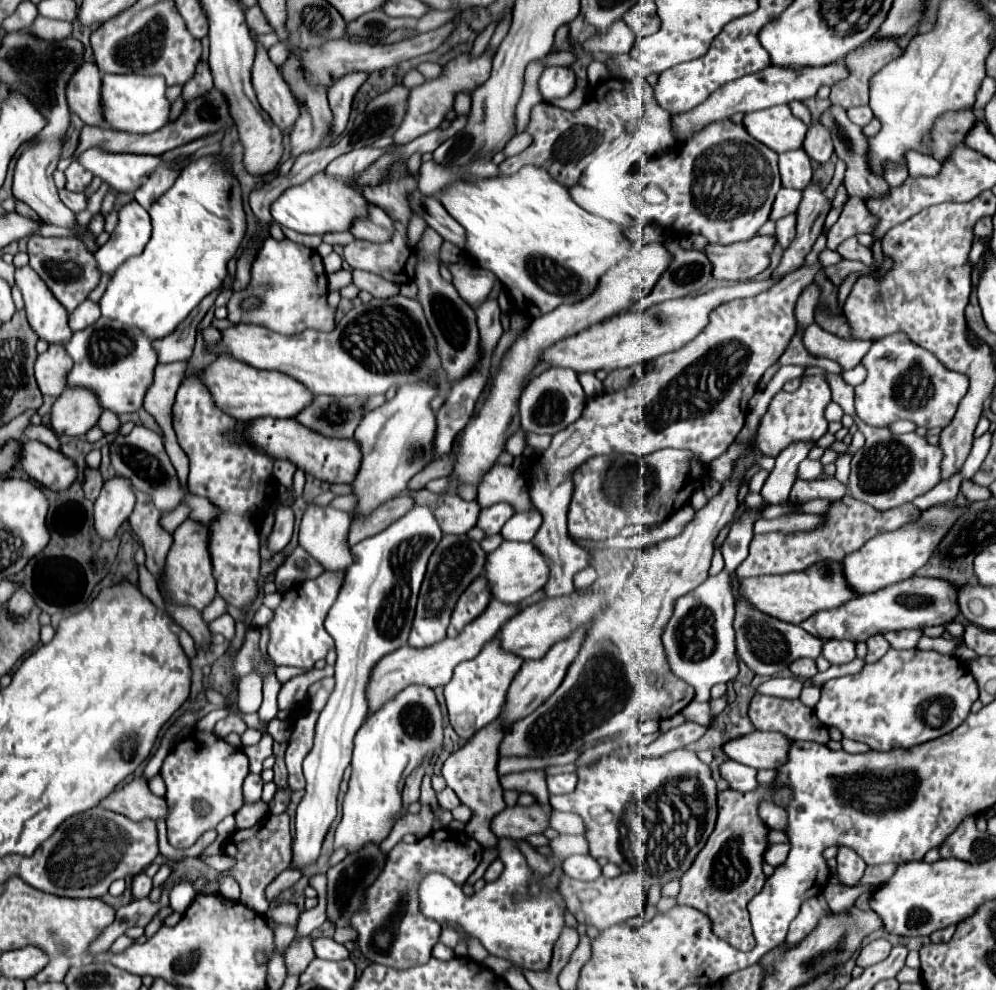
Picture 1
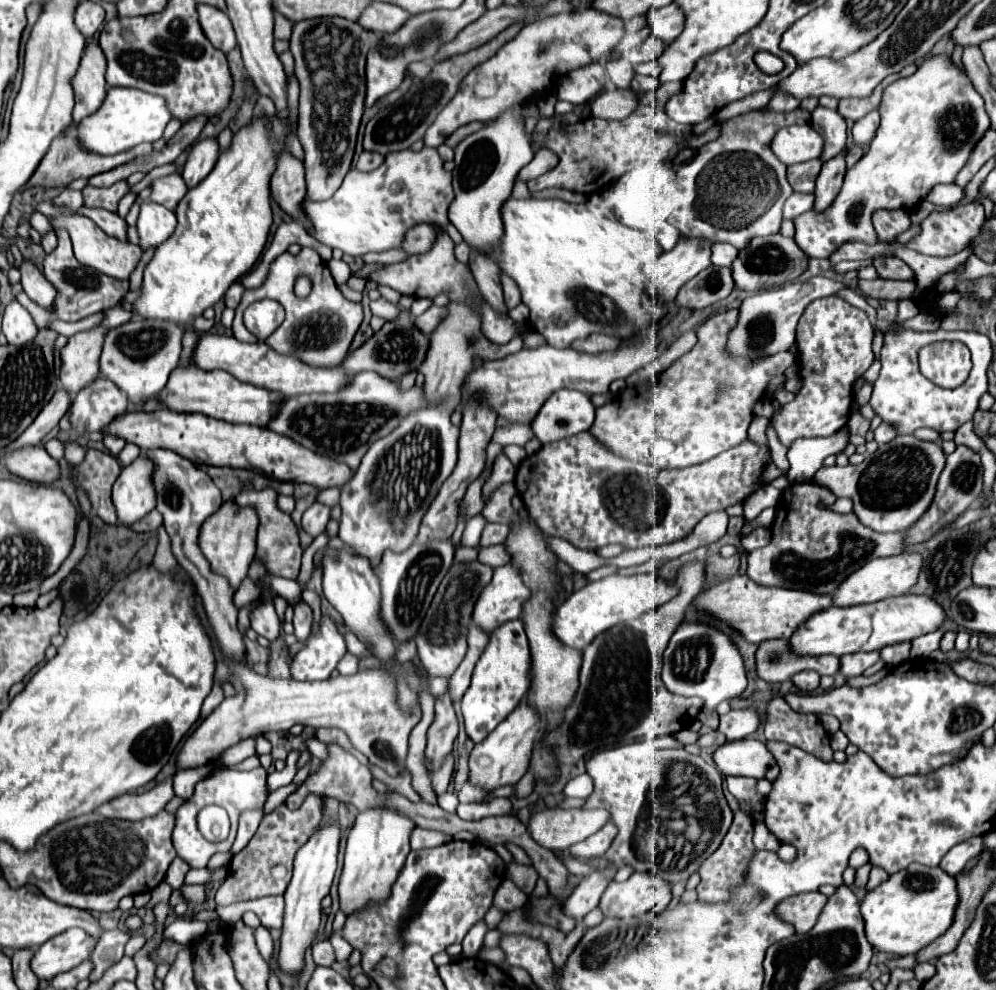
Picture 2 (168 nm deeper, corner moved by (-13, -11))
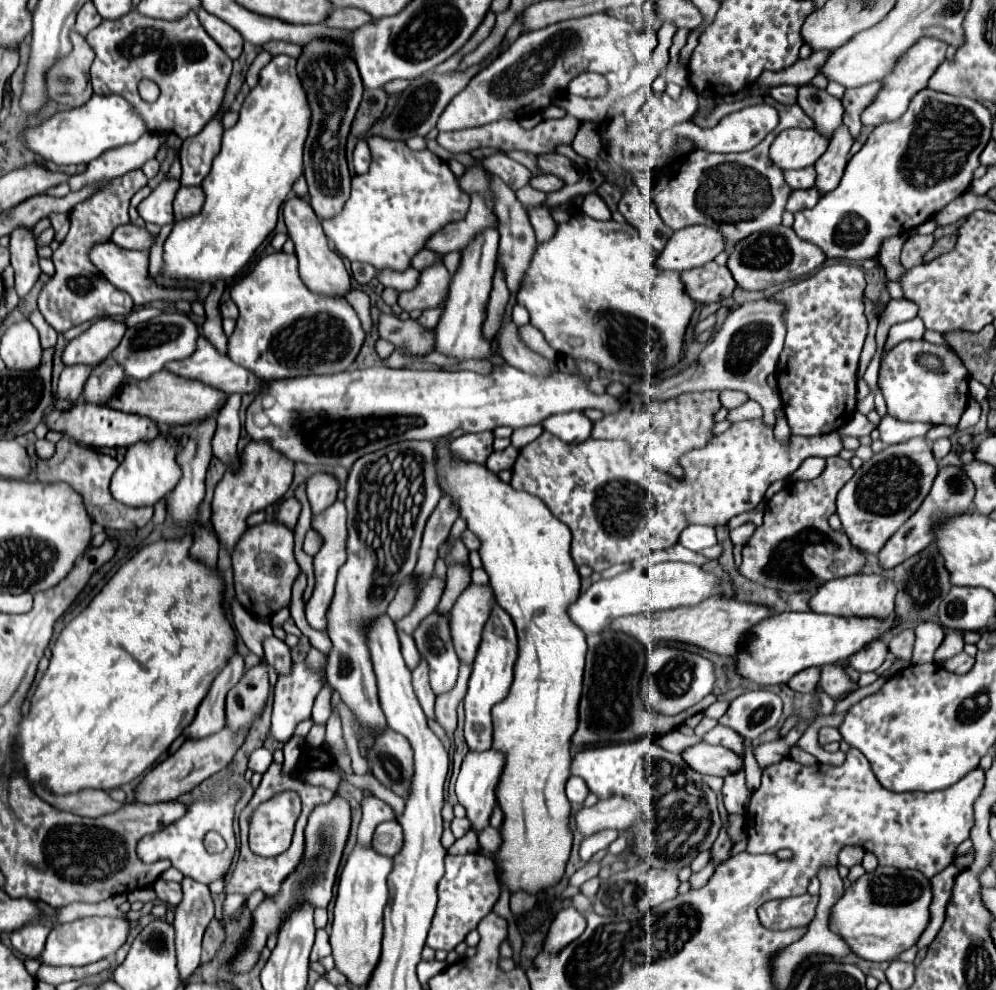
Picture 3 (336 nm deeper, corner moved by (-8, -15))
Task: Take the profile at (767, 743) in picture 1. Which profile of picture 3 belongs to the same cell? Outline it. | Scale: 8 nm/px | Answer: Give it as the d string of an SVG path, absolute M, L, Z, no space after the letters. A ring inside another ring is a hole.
M697 742L697 744L689 746L687 750L683 750L681 758L695 772L721 776L721 778L737 772L743 764L743 760L735 752L731 752L723 746L711 746L711 744L705 744L705 742Z

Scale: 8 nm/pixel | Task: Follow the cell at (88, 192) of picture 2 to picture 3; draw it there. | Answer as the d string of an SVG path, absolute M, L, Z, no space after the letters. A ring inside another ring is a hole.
M131 170L119 178L109 180L105 188L99 188L93 196L89 196L69 212L71 230L61 246L53 252L55 276L45 284L39 294L39 310L57 332L67 332L69 328L87 320L131 314L131 296L119 288L113 288L113 284L109 284L105 276L101 276L97 268L93 268L93 262L89 260L89 248L93 248L93 244L109 242L117 226L129 224L129 200L145 184L147 176L143 174L143 170Z

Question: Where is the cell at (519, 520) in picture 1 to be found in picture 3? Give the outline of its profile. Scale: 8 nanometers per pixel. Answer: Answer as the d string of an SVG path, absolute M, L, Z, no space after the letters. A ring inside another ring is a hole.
M701 524L687 526L687 528L683 530L681 542L683 542L685 548L689 548L689 550L693 550L693 552L699 552L699 550L703 550L703 548L715 546L715 544L717 544L715 528L711 528L711 526L701 526Z

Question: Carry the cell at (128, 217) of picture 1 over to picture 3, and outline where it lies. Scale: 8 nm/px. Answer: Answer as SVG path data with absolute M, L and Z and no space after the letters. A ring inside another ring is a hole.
M163 178L159 186L137 206L139 216L145 222L155 222L159 226L173 222L173 196L177 194L177 188L181 188L179 180L175 178Z

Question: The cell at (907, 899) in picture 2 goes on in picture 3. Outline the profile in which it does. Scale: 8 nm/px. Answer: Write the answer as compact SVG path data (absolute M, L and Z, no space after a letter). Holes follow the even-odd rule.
M877 866L843 892L841 900L837 900L831 908L829 926L859 958L871 962L891 962L903 950L911 948L927 928L931 898L929 880L921 872Z

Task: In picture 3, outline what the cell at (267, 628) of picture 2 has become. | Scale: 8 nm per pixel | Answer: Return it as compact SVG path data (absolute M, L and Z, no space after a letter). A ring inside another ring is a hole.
M275 636L267 638L263 646L265 646L265 660L275 668L275 672L277 672L279 676L289 674L289 668L293 666L289 646L287 646L285 642L277 640Z

